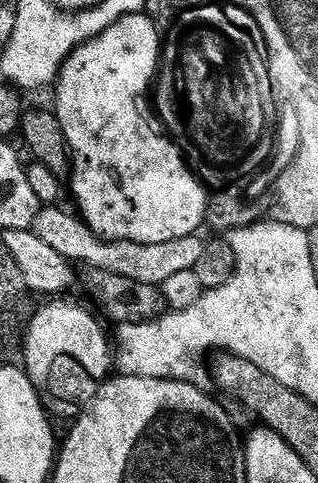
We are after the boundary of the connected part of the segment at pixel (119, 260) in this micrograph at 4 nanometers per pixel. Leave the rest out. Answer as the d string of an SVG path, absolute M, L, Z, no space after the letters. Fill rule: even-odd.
M47 205L42 208L34 225L34 233L45 241L45 245L50 245L52 249L57 249L61 257L65 257L74 264L83 261L90 268L117 273L123 277L133 277L133 281L141 281L145 285L159 287L169 277L174 277L176 273L193 271L197 261L201 261L204 240L198 234L189 237L177 237L173 241L161 241L160 243L134 243L133 241L108 241L92 234L76 214L70 215L67 211L62 211L62 206Z

